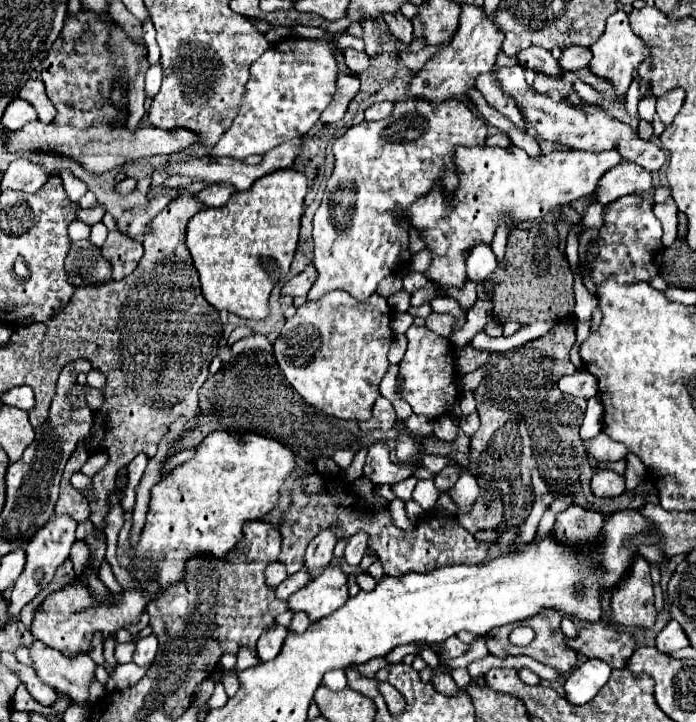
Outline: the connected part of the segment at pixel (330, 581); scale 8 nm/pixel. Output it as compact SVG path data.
M327 566L313 582L287 598L291 612L305 612L317 622L341 608L349 598L347 576L339 566Z

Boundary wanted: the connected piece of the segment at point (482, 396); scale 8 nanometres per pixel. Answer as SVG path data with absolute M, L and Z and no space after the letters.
M565 320L545 336L507 352L477 350L471 344L457 348L457 368L469 368L469 358L479 358L475 368L485 366L487 370L479 388L473 392L481 428L471 436L467 472L477 478L479 488L485 490L495 486L495 490L501 492L503 522L509 526L523 524L521 486L531 482L533 470L539 470L553 494L573 494L573 504L587 510L607 514L619 508L639 510L649 502L659 502L655 486L649 480L643 480L635 490L625 490L617 498L599 500L591 496L587 484L587 470L591 470L591 466L585 456L583 440L579 438L587 402L573 398L571 402L561 404L561 390L557 390L557 380L577 370L569 360L573 344L575 328Z

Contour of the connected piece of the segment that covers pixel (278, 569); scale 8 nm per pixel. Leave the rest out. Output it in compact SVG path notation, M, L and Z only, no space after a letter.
M273 562L273 564L269 564L265 568L265 584L269 588L277 588L285 578L287 578L287 572L285 572L285 568L281 564Z

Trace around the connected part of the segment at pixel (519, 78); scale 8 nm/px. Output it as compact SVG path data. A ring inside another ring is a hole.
M511 66L511 68L499 68L495 70L495 74L499 76L499 82L503 82L503 90L507 90L515 104L519 106L519 110L523 112L523 116L535 126L537 134L545 140L551 140L555 144L561 146L569 146L575 150L593 150L593 152L601 152L601 150L615 150L621 152L621 156L649 172L657 172L665 160L667 154L653 142L653 140L641 140L637 136L635 130L631 130L631 126L607 116L605 112L593 108L593 106L573 106L565 100L553 100L549 96L541 96L535 94L527 82L525 82L525 70L521 66Z

